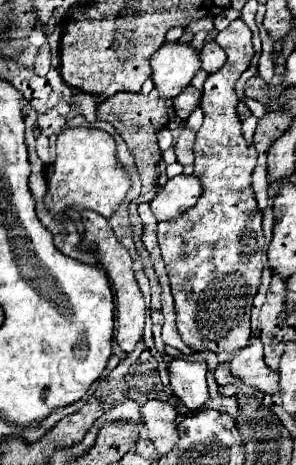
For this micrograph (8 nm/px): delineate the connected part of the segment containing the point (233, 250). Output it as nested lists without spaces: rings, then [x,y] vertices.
[[[236,19],[214,41],[224,49],[226,63],[220,71],[208,75],[202,89],[204,123],[194,143],[194,175],[202,181],[202,195],[184,215],[158,223],[158,245],[170,277],[182,341],[194,351],[224,355],[246,347],[250,339],[250,309],[262,275],[264,233],[262,213],[252,189],[258,151],[242,135],[234,91],[236,81],[254,57],[252,31],[242,19]]]

